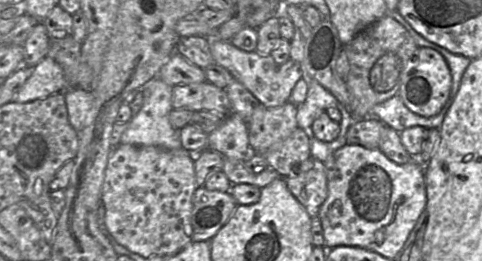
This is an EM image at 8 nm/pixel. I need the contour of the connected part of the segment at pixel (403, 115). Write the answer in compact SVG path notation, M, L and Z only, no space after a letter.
M399 94L375 105L371 109L371 116L377 118L385 126L398 133L410 127L423 127L427 130L439 129L453 100L449 100L441 111L432 117L421 117L410 112L402 102Z

